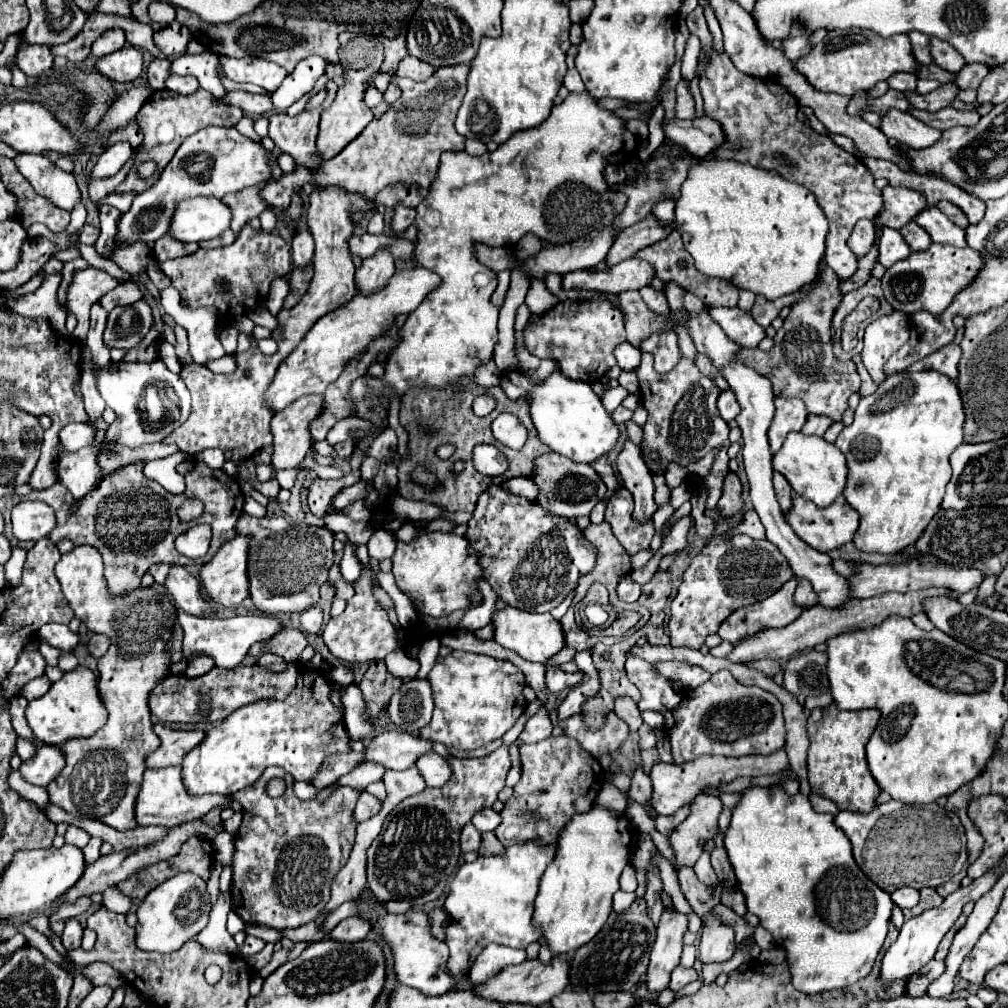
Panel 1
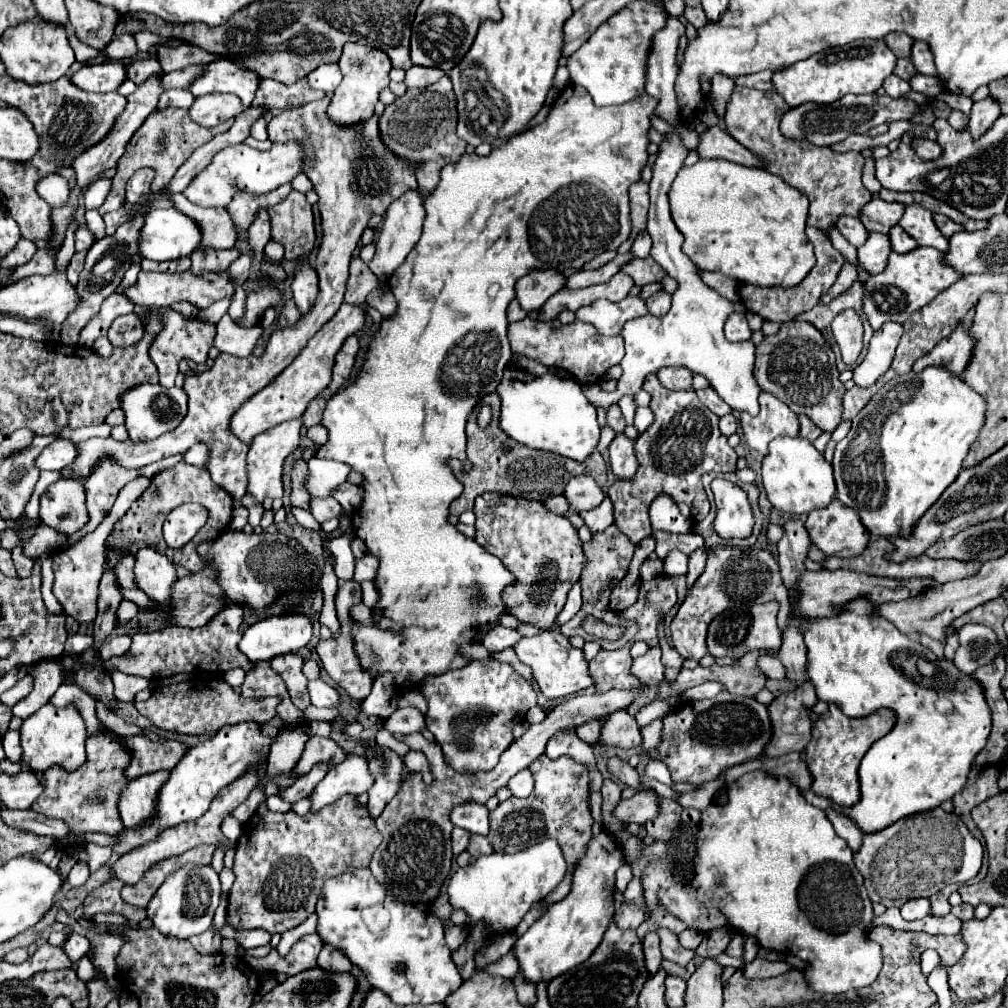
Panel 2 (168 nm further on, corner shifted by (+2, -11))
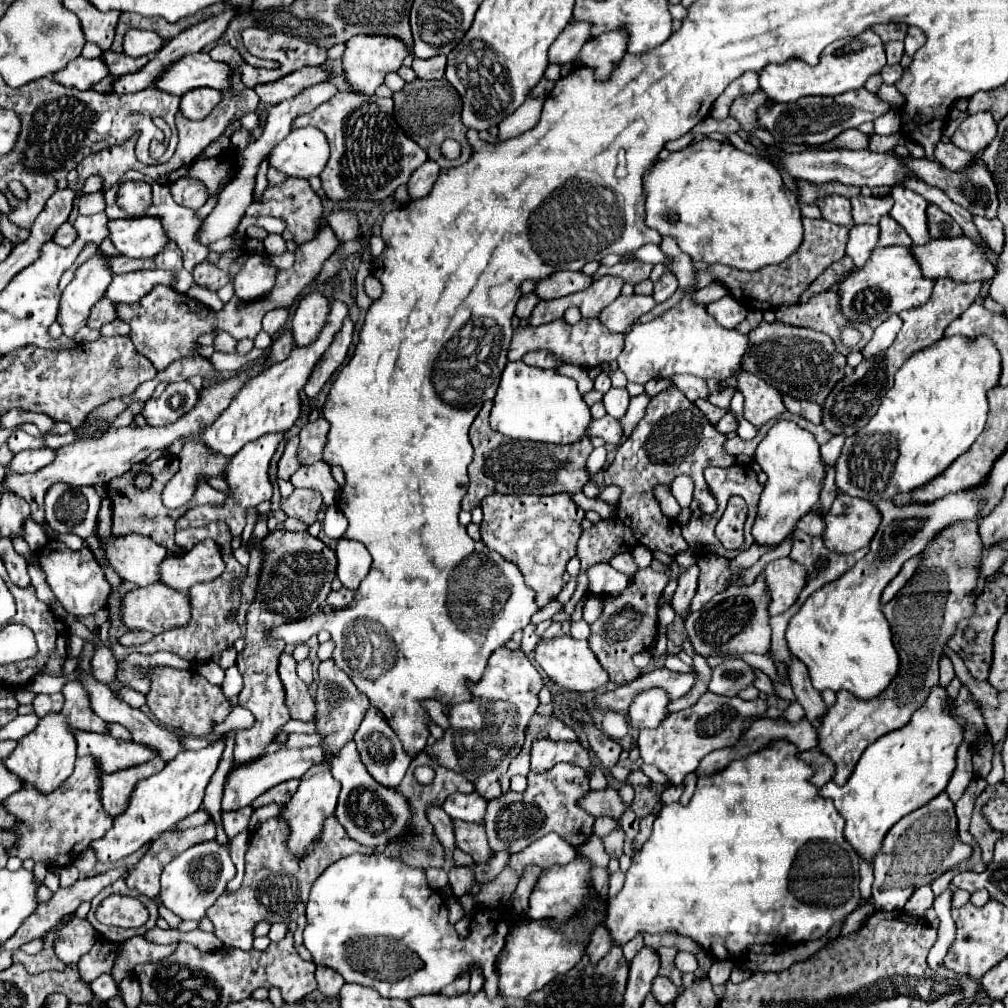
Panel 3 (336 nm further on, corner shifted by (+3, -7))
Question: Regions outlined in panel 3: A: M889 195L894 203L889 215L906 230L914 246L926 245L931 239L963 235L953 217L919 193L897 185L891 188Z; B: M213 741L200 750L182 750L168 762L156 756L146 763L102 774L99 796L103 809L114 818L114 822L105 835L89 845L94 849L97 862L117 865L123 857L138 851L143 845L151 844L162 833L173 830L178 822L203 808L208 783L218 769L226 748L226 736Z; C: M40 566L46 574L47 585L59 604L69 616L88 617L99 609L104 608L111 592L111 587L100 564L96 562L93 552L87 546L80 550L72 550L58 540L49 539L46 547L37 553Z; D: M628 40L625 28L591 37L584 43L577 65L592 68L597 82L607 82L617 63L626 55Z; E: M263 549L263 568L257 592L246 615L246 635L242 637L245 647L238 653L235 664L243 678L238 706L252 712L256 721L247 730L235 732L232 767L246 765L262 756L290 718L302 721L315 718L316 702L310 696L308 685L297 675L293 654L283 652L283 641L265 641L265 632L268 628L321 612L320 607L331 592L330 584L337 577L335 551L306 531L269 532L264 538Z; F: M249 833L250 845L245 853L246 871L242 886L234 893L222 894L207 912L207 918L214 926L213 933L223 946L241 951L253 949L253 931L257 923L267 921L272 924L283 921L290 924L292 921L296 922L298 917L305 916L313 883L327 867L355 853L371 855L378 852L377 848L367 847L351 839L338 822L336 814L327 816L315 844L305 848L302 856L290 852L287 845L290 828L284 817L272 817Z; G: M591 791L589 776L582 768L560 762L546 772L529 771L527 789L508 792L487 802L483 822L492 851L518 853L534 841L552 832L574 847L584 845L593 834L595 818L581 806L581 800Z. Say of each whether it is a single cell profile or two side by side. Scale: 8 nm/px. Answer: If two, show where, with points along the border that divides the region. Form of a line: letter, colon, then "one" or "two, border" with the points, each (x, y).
A: two, border (929, 203), (926, 207), (926, 223), (931, 238)
B: two, border (166, 762), (159, 771), (142, 779), (133, 788), (126, 807), (114, 818)
C: one
D: one
E: two, border (283, 652), (278, 657), (277, 671), (282, 687), (285, 690), (285, 702), (291, 717)
F: one
G: one

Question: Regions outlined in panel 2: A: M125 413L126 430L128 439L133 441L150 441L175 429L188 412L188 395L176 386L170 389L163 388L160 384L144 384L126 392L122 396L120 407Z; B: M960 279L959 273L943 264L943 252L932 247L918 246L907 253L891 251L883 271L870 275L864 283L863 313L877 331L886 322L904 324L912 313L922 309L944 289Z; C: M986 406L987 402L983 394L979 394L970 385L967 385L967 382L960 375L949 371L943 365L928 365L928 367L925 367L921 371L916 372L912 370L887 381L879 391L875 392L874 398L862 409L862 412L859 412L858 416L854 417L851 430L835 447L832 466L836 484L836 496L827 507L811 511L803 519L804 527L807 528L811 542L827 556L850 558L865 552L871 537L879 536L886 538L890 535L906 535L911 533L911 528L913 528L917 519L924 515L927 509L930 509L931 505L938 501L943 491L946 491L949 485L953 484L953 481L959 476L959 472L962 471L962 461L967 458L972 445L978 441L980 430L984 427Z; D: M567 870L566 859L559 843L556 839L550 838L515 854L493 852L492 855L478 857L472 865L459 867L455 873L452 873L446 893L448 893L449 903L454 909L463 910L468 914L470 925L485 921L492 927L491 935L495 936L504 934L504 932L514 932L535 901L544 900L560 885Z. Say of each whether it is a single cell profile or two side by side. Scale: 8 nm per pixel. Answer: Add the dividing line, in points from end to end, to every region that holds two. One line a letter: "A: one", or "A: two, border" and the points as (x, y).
A: one
B: one
C: two, border (835, 497), (850, 506), (858, 514), (860, 521), (871, 536)
D: one

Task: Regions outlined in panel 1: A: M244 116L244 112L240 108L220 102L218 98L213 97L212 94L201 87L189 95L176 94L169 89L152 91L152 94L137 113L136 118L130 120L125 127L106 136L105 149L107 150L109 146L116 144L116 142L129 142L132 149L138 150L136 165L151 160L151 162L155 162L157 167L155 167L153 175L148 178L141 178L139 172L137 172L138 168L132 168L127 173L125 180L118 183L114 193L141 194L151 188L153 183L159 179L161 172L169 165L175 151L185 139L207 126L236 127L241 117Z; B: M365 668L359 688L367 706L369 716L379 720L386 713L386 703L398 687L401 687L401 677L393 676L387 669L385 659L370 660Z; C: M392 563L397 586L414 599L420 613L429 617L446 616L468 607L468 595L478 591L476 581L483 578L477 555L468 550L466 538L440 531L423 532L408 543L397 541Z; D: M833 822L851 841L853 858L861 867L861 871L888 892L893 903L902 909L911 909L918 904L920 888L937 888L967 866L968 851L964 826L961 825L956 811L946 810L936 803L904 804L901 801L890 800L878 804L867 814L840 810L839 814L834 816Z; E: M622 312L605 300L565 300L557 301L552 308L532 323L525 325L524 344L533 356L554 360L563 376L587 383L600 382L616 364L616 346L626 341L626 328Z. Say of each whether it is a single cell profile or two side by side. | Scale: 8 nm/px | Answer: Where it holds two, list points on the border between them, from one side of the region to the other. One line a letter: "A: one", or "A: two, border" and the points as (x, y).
A: two, border (136, 118), (137, 126), (144, 136), (138, 149)
B: one
C: one
D: two, border (918, 890), (908, 885), (903, 885), (895, 889), (890, 895)
E: one

